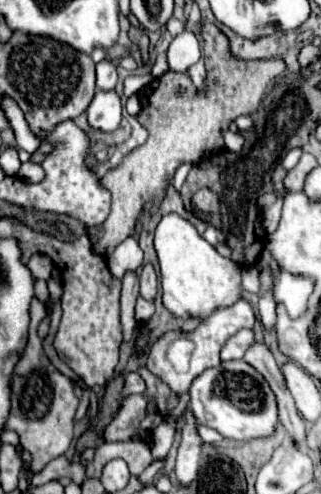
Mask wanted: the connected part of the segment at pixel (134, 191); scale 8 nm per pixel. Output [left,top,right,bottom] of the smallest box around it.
[97,21,285,257]

